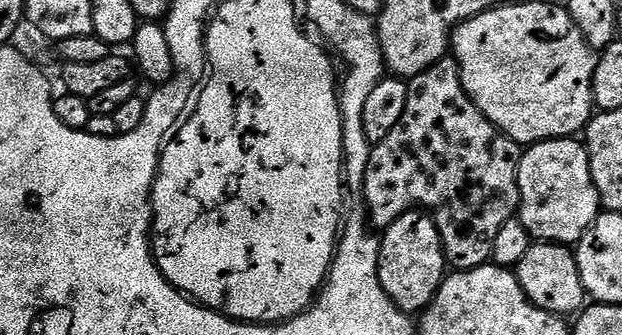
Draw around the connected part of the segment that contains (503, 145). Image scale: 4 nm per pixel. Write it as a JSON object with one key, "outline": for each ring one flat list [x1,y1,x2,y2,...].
{"outline":[[446,55,439,63,427,67,427,71,423,71,418,77,414,77,408,82,408,87,407,107,403,107,403,119,399,119,399,123,395,123,391,135,387,135,387,139,383,139,383,143,372,146,369,150,369,162,365,168,365,183,363,186,363,192,365,192,363,200,367,208,369,208,369,224,374,230,384,231,404,213,424,211,437,224,437,230,441,236,441,246,445,249,445,259,450,270,464,271,474,269,480,265,490,264,493,248,495,247,495,234,498,233,499,227,503,227,503,223,507,223,507,219,515,216,521,203,517,166,521,163,522,146,511,140,502,129,497,129,495,123,491,123,487,119,487,115,483,115,479,111,479,107,475,107,475,103,466,95,465,88,461,85,459,67,452,56]]}

